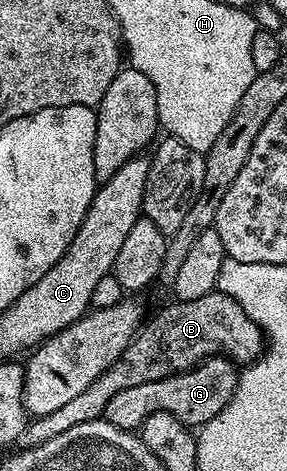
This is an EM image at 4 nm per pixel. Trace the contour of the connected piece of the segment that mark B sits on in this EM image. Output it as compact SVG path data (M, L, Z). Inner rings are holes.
M221 291L201 295L201 299L175 299L158 311L160 313L152 321L150 318L140 328L123 354L104 373L97 375L97 379L93 379L93 383L89 383L81 395L69 399L69 403L57 407L57 411L49 415L31 417L25 431L21 431L18 448L28 449L49 443L49 439L61 435L61 431L69 431L69 427L77 427L77 423L100 420L109 399L113 399L117 391L125 391L125 387L138 387L141 383L153 383L174 373L183 373L208 357L225 357L236 363L250 363L257 361L265 351L265 335L257 323L245 315L232 297Z

